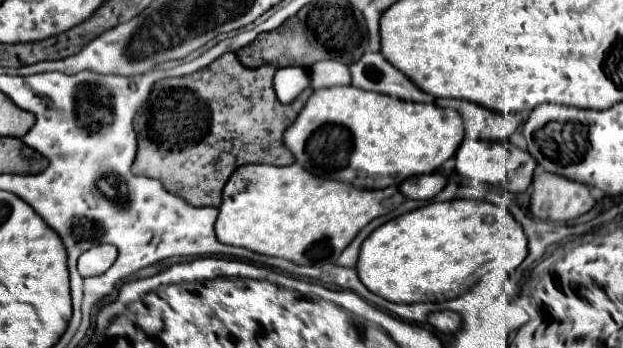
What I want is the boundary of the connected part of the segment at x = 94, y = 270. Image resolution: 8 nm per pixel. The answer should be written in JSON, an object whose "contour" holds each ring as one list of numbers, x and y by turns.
{"contour":[[99,244,79,256,77,268,83,278,99,276,99,274,107,272,115,260,117,260,117,248,111,244]]}

